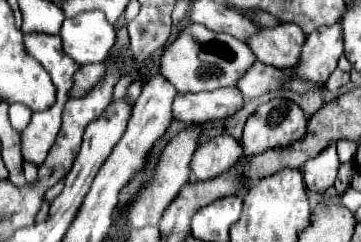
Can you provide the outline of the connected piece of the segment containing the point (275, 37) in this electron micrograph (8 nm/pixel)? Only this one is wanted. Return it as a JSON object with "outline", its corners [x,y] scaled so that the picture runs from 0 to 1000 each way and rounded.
{"outline":[[[776,95],[759,120],[715,120],[687,186],[720,260],[814,285],[831,260],[842,169],[848,153],[825,103]]]}

